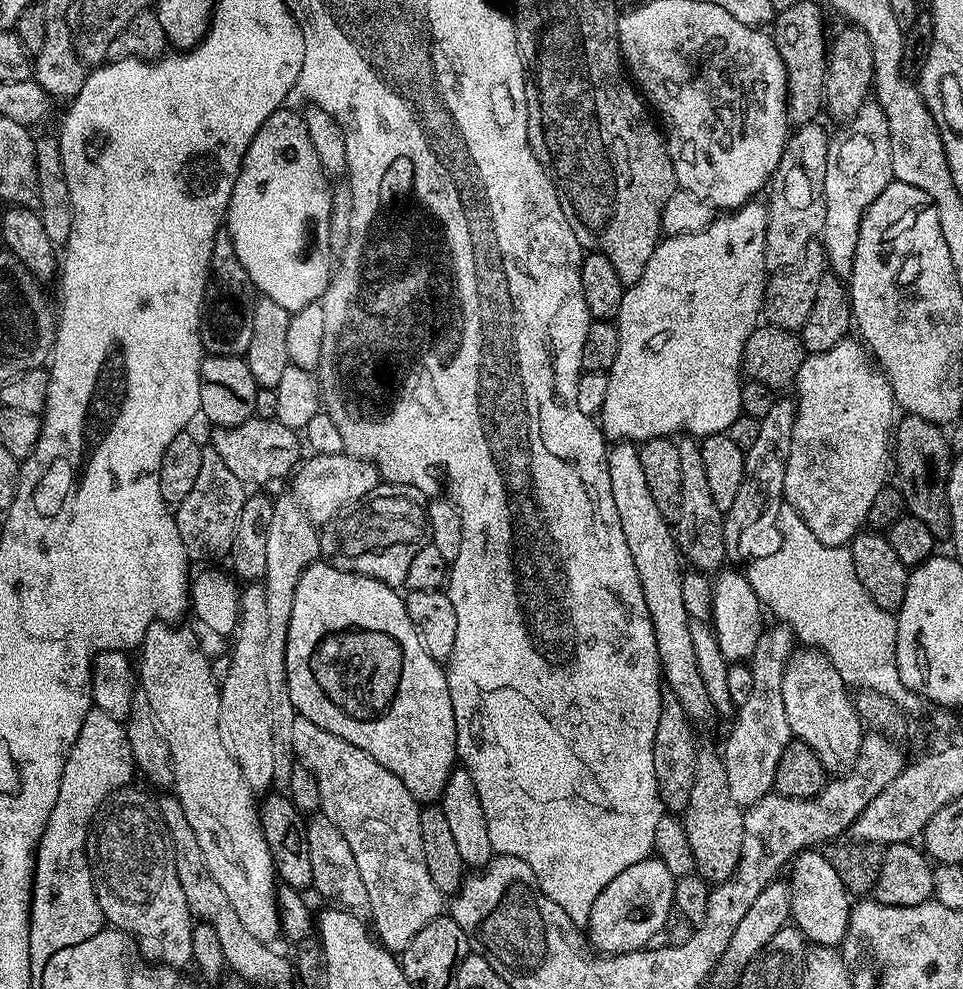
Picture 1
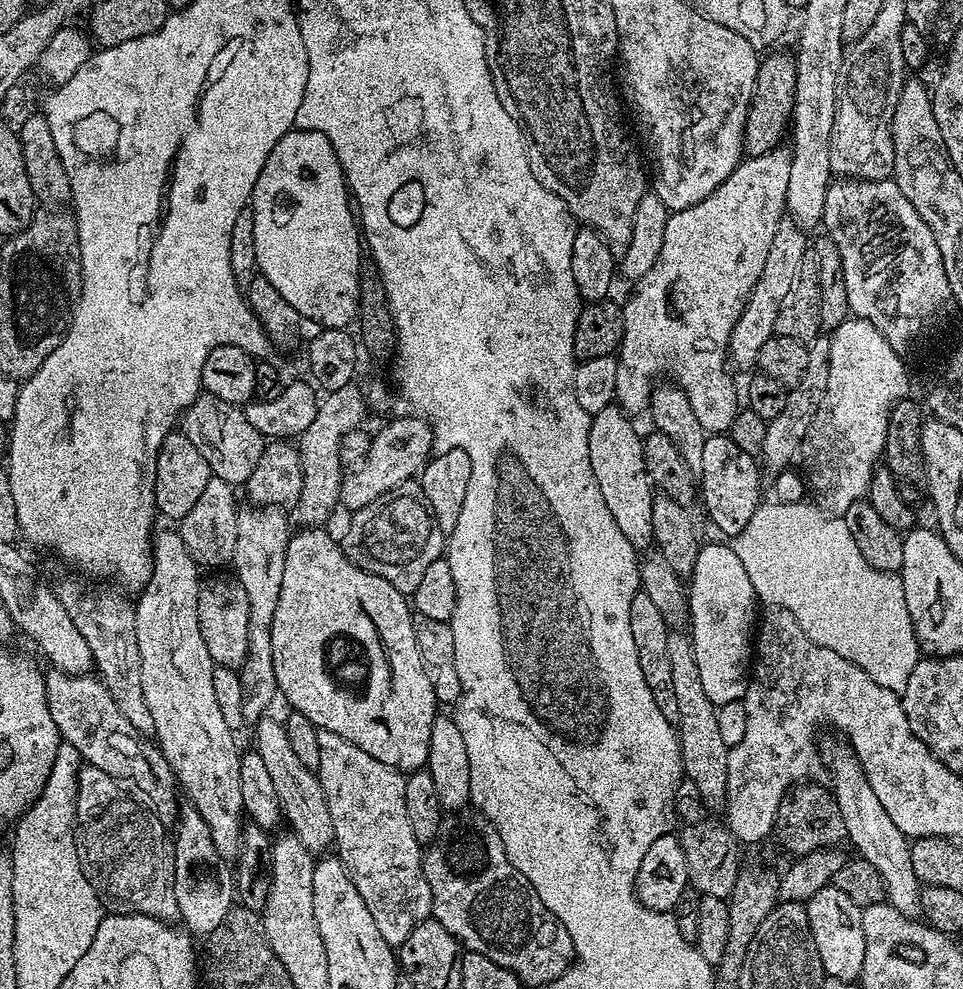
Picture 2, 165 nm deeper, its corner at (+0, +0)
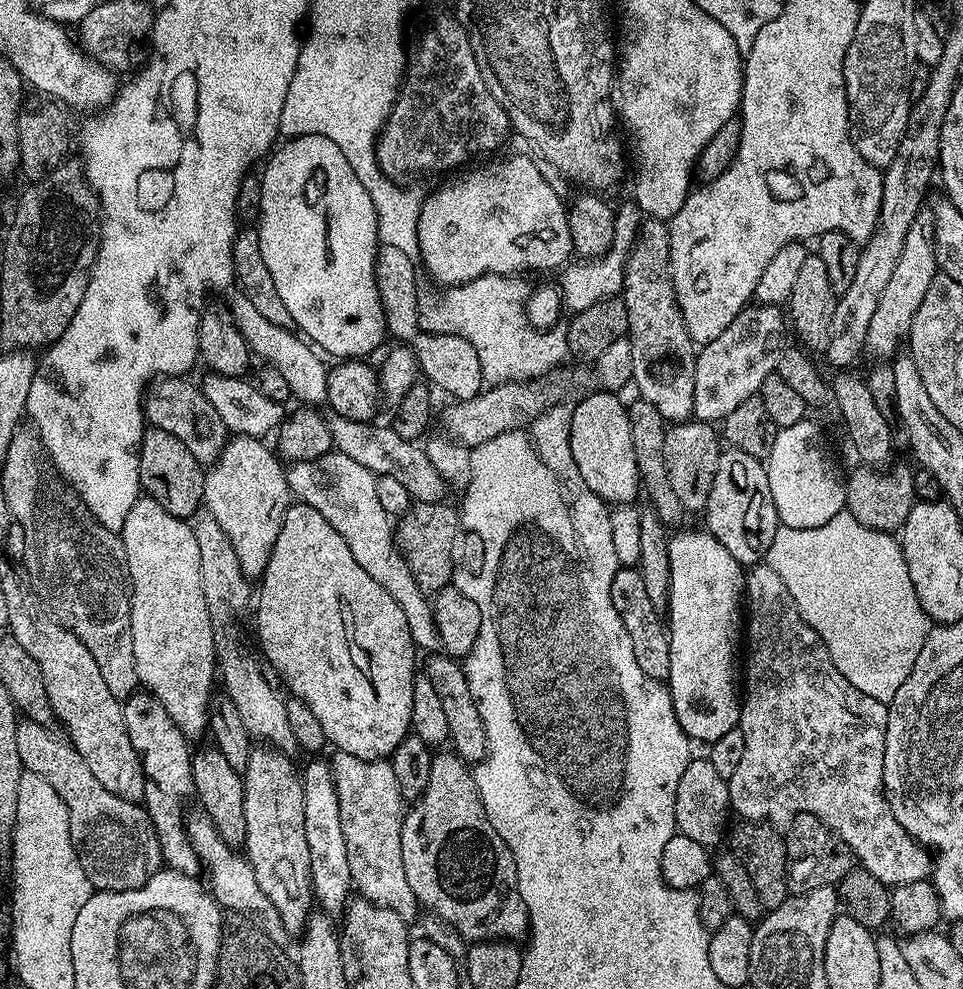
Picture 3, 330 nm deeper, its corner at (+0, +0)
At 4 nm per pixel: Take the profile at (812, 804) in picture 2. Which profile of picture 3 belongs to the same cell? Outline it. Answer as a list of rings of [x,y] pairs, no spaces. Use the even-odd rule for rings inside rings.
[[[799,812],[788,824],[783,837],[788,859],[788,882],[793,889],[807,890],[827,884],[839,885],[840,880],[857,867],[858,861],[851,846],[814,814]]]

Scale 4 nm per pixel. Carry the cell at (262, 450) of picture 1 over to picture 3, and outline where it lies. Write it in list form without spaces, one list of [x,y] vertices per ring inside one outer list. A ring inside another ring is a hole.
[[[165,376],[157,379],[147,389],[144,397],[144,419],[151,427],[166,430],[166,434],[174,434],[174,438],[178,438],[178,442],[184,443],[186,450],[190,450],[190,454],[198,458],[201,466],[215,464],[230,439],[222,417],[218,410],[214,410],[214,406],[210,406],[210,402],[206,402],[199,383],[191,384],[184,376]]]

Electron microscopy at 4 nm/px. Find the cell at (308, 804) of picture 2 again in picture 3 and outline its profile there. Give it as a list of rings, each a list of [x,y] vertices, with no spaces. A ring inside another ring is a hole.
[[[200,514],[192,524],[192,533],[198,541],[198,562],[200,563],[200,581],[202,594],[206,598],[206,606],[210,610],[210,622],[214,630],[216,643],[216,663],[219,675],[224,676],[223,695],[238,706],[238,715],[242,718],[242,726],[251,734],[253,741],[267,742],[279,752],[289,754],[297,751],[294,734],[290,730],[290,721],[286,719],[285,697],[266,682],[261,672],[261,661],[257,653],[247,648],[240,641],[236,622],[244,611],[249,611],[254,600],[254,584],[245,576],[234,548],[230,546],[230,538],[226,538],[226,530],[218,526],[214,517]]]

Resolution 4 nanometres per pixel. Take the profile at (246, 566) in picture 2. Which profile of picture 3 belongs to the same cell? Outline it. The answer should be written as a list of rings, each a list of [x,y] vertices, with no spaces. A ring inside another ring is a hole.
[[[233,435],[222,450],[216,463],[204,473],[204,502],[207,515],[214,517],[218,526],[226,530],[226,538],[230,538],[230,546],[238,556],[245,576],[259,578],[270,562],[270,550],[274,550],[274,541],[278,538],[278,530],[282,530],[282,518],[286,514],[293,495],[288,489],[288,474],[281,457],[271,447],[264,445],[263,439],[255,436]]]

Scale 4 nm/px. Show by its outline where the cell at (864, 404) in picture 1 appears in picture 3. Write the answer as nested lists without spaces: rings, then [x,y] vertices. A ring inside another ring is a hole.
[[[922,210],[914,218],[910,230],[906,230],[906,242],[902,246],[902,254],[894,266],[894,274],[890,282],[886,282],[886,290],[882,290],[882,298],[878,298],[878,310],[874,310],[874,318],[870,318],[870,328],[866,330],[864,347],[868,352],[872,351],[876,358],[895,357],[900,339],[903,336],[905,339],[911,333],[912,315],[918,310],[918,306],[922,306],[922,298],[926,298],[926,290],[930,290],[930,282],[938,275],[933,238],[932,213]]]

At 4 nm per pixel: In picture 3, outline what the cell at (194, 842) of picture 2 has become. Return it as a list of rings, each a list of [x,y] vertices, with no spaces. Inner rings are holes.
[[[137,690],[123,701],[123,705],[126,734],[130,734],[130,742],[134,742],[134,750],[144,763],[142,804],[148,809],[148,817],[152,819],[152,825],[158,834],[164,864],[176,872],[195,877],[202,865],[198,854],[194,854],[194,846],[188,840],[186,811],[180,805],[184,796],[191,797],[194,792],[189,737],[185,736],[181,728],[176,727],[174,718],[166,714],[166,706],[162,706],[162,702],[158,702],[158,698],[154,698],[150,692]]]

